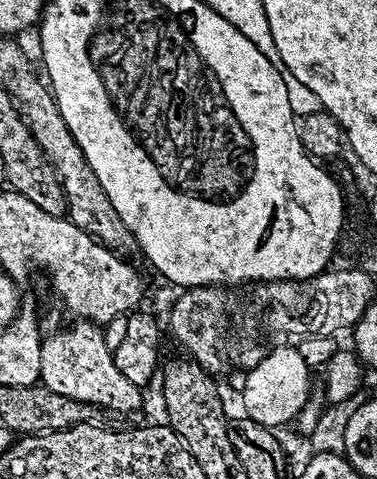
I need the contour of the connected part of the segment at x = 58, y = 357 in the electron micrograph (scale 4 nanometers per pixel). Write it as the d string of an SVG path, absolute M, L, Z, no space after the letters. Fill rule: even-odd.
M76 320L73 326L60 330L43 339L40 343L40 382L50 392L58 392L62 396L70 396L70 400L82 400L91 406L100 407L101 411L113 410L116 414L132 414L140 406L141 387L130 384L122 372L118 372L118 364L114 364L112 350L106 348L104 331L95 322Z

